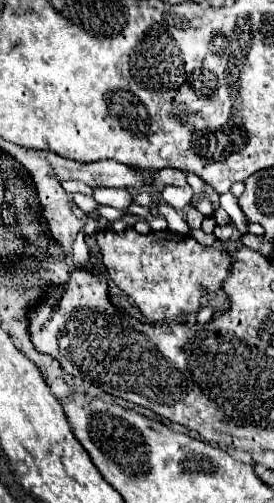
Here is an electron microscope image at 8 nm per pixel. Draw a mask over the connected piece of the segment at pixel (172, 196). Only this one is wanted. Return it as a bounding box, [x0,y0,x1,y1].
[163,185,193,209]

